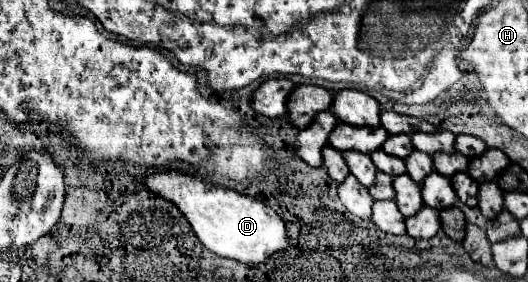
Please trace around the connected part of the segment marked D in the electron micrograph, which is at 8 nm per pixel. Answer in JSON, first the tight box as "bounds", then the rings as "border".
{"bounds":[143,171,289,265],"border":[[[181,171],[149,173],[143,177],[143,185],[155,195],[161,195],[163,199],[169,199],[173,205],[177,205],[185,219],[191,223],[199,241],[221,257],[257,265],[267,261],[271,253],[283,251],[287,247],[289,237],[283,219],[271,207],[249,195],[241,195],[221,185],[205,183],[203,179]]]}

